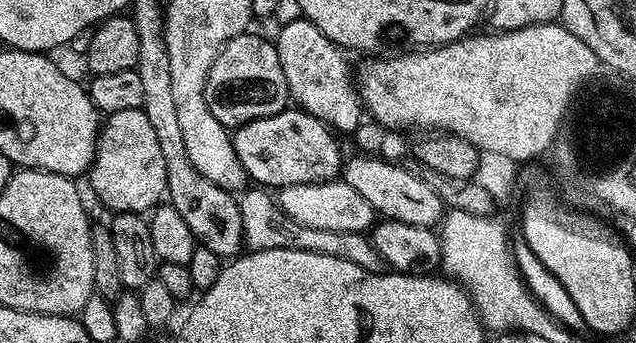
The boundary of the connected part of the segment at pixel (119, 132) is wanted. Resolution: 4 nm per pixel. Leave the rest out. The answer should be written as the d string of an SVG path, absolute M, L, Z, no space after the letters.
M142 108L113 112L102 119L90 178L92 192L111 212L146 215L164 201L168 193L164 154Z

